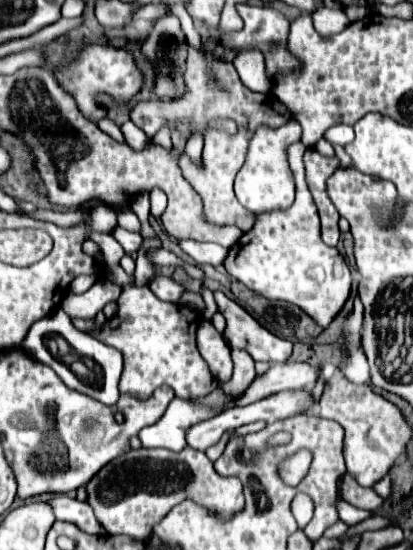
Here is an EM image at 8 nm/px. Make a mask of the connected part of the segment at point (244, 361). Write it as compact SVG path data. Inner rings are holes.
M232 350L232 362L234 362L232 380L228 384L222 384L220 388L232 396L238 396L256 378L254 360L250 358L250 354L246 354L246 350Z

